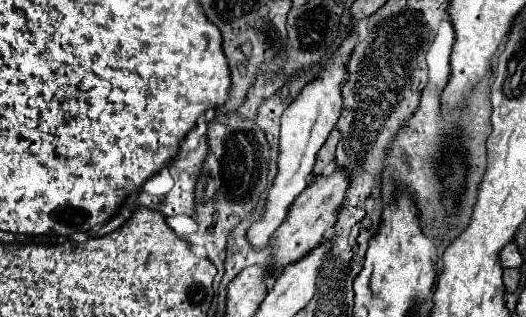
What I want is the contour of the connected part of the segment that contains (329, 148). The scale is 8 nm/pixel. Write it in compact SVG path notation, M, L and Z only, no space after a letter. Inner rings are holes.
M337 128L329 134L327 142L323 144L321 152L317 154L317 162L315 162L315 168L313 168L313 174L315 176L321 176L321 174L329 174L333 170L333 156L335 156L335 148L337 148L337 142L339 142L339 132Z

